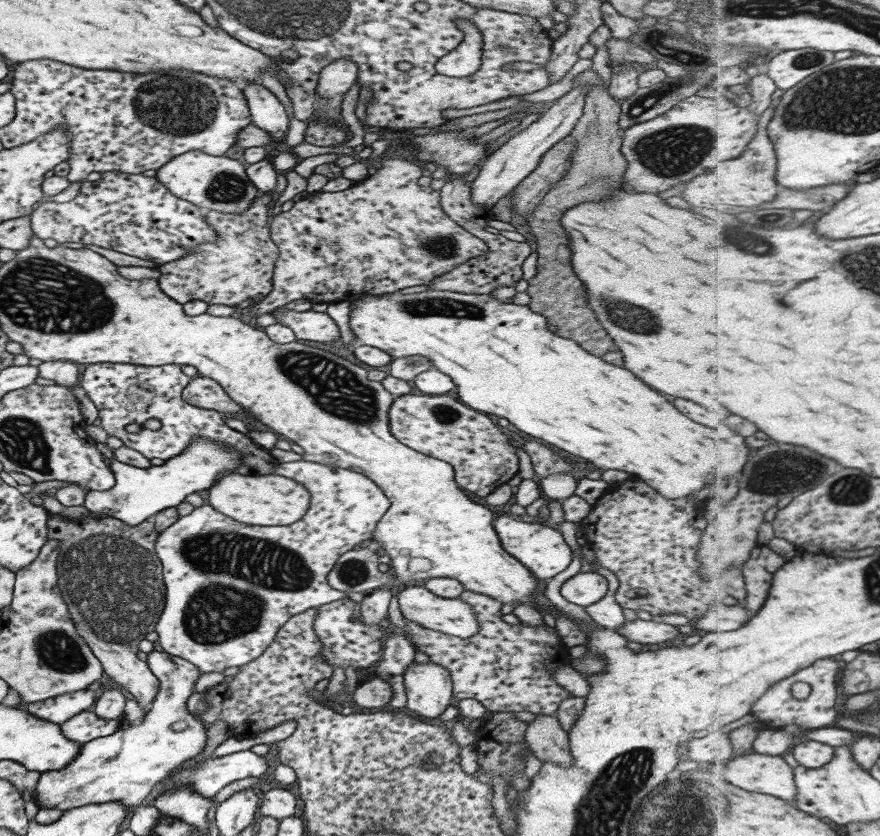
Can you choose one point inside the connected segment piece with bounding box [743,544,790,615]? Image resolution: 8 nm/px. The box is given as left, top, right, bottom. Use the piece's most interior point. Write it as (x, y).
(760, 570)

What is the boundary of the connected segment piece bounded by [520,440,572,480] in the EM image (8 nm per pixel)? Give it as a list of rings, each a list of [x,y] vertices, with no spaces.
[[[522,441],[520,447],[530,455],[532,465],[534,465],[535,479],[537,480],[544,479],[544,477],[552,474],[570,474],[572,471],[572,466],[564,462],[564,458],[537,441]]]

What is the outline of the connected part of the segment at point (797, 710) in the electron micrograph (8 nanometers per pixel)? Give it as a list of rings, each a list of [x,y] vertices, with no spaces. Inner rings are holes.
[[[833,657],[822,659],[814,665],[805,668],[790,678],[774,683],[764,696],[763,702],[753,706],[752,717],[765,725],[765,728],[783,728],[790,724],[797,724],[806,730],[821,729],[834,726],[838,718],[838,674],[840,664]],[[795,682],[808,682],[812,692],[806,699],[798,699],[792,695],[792,684]]]

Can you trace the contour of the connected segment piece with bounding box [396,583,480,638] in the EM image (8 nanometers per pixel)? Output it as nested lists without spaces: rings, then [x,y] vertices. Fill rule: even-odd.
[[[422,583],[409,584],[401,587],[396,591],[398,602],[400,603],[400,611],[406,619],[420,623],[420,625],[438,630],[442,633],[460,638],[468,638],[478,633],[478,620],[466,602],[462,602],[460,598],[442,598],[432,594],[426,589]]]

